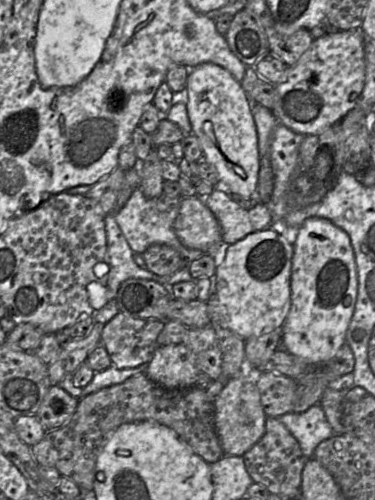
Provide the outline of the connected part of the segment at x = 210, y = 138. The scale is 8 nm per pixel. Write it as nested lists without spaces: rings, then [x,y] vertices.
[[[206,62],[189,70],[185,103],[193,134],[206,159],[215,167],[226,192],[253,198],[259,179],[259,149],[250,99],[233,75]]]

